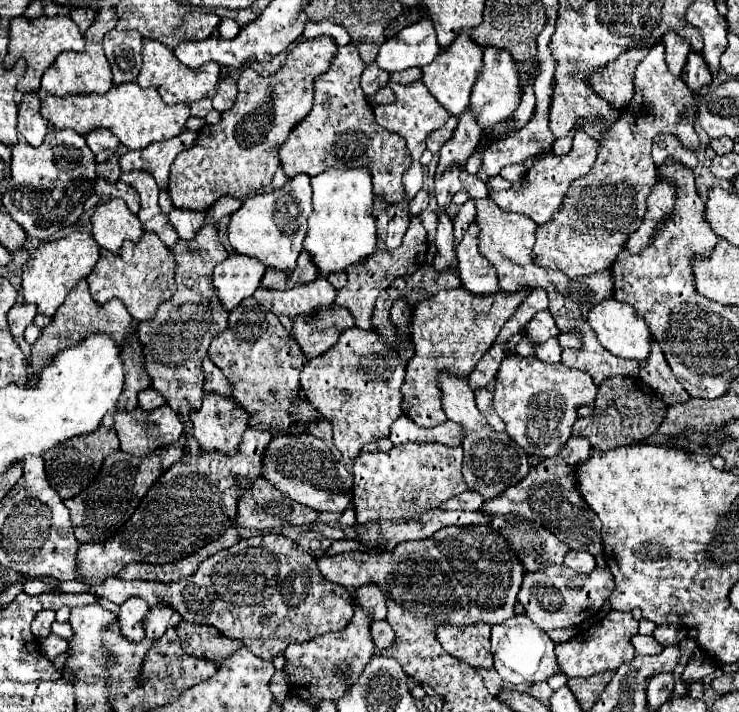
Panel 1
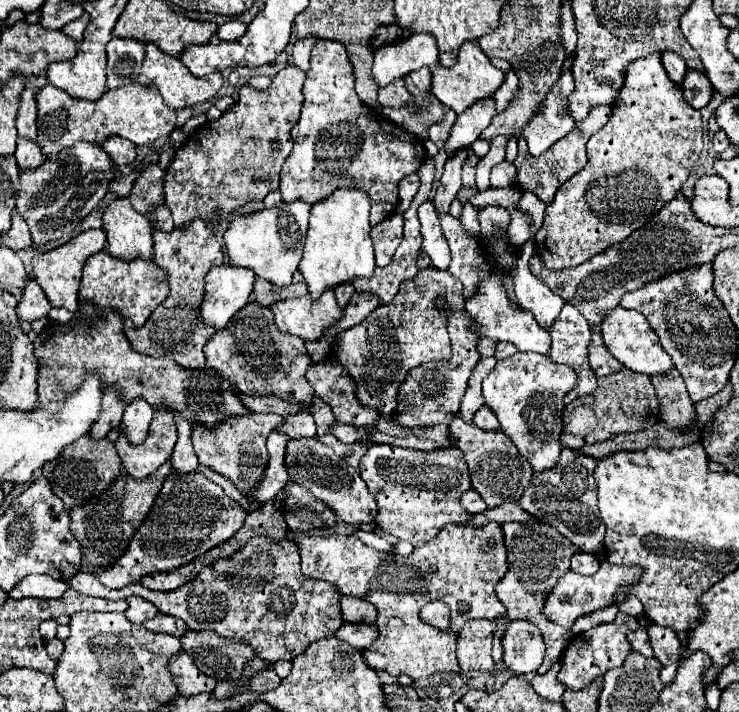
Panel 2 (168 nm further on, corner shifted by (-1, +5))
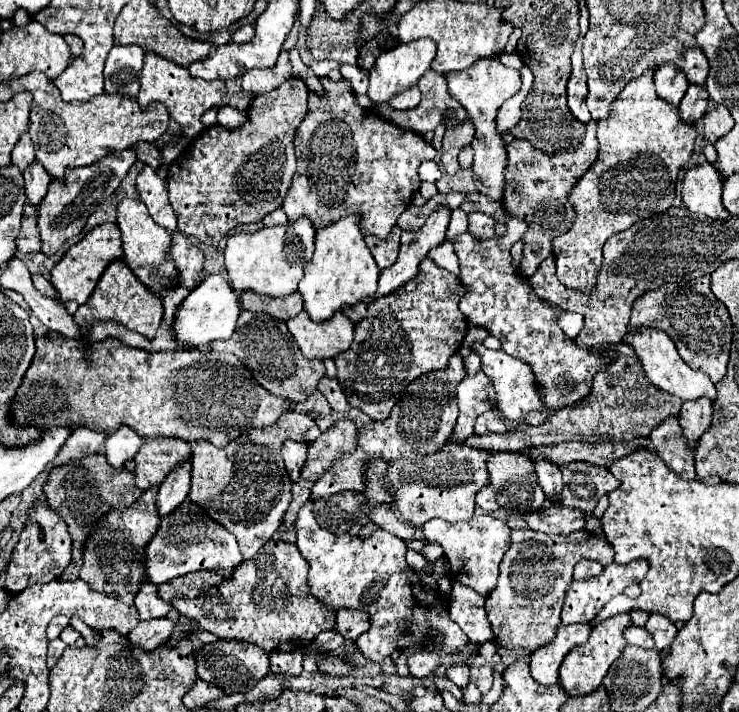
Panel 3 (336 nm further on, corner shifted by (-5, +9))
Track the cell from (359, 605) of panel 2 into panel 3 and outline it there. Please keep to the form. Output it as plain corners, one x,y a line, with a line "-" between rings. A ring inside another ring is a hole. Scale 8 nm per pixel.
338,610
334,628
344,638
358,640
358,636
370,628
370,620
368,620
368,614
364,614
362,610

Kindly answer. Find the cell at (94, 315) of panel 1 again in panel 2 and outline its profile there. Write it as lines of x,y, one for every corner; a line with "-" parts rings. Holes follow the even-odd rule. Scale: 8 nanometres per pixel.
80,304
78,310
92,320
92,324
82,326
86,330
46,330
34,342
34,354
38,358
38,406
64,402
70,392
78,390
88,374
96,374
104,386
116,388
126,402
140,396
152,408
178,412
192,424
202,424
206,428
214,428
228,418
250,414
240,400
238,388
218,370
188,370
180,364
176,366
176,362
168,358
154,360
138,354
124,338
122,318
114,310
108,310
104,316
96,316
96,308
88,304

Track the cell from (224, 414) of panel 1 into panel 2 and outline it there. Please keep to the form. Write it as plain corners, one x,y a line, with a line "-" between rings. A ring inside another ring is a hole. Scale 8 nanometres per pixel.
248,414
244,418
232,418
232,422
226,422
224,426
216,426
212,434
206,434
204,426
194,426
192,434
192,444
194,452
198,456
198,464
204,468
210,468
224,478
228,478
236,490
240,492
238,504
252,512
256,510
256,504
252,502
256,486
260,484
264,470
268,466
268,450
266,450
266,438
270,432
274,432
278,426
284,424
284,418
278,414

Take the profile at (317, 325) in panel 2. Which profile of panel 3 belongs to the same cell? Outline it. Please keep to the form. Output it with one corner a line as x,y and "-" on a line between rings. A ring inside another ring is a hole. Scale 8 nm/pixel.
300,312
296,318
288,318
286,326
306,358
334,358
354,338
354,322
342,312
334,314
328,322
312,322
312,318

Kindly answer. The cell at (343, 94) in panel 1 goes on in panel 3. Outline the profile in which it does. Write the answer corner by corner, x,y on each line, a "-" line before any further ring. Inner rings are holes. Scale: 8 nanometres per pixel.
320,78
320,82
324,86
324,92
310,92
308,114
296,130
294,146
298,166
282,208
290,222
294,222
300,216
308,216
316,228
328,226
348,214
360,214
360,226
364,234
386,238
392,226
396,224
398,216
406,210
412,196
420,188
418,166
424,160
436,158
436,150
420,134
412,130
400,130
396,124
380,118
376,110
362,108
346,78
340,78
338,82
332,82
330,78

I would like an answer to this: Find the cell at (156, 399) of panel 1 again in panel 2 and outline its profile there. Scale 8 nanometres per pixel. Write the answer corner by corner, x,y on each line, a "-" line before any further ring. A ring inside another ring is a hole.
134,398
132,404
126,406
122,422
120,422
120,432
126,436
130,444
140,444
144,442
148,434
148,426
152,420
152,408
144,402
144,398

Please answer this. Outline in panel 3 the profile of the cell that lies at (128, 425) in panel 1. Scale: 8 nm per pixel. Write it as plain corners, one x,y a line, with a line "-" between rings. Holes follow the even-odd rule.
150,438
150,440
144,440
142,448
138,450
138,454
134,456
134,464
136,464
136,470
134,470
134,476
136,476
136,486
140,490
148,490
156,484
160,484
164,480
164,476
180,462
184,462
188,456
192,454
190,450
190,444
188,442
180,442
180,438

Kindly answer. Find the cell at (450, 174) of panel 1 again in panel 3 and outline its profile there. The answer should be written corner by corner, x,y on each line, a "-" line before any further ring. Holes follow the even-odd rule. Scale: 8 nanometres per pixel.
510,218
508,232
500,238
480,242
472,238
472,234
464,232
456,236
452,244
460,258
460,282
466,290
460,298
462,314
470,324
478,324
496,336
506,354
522,358
534,368
536,380
546,398
546,408
542,412
530,412
526,424
538,426
554,410
582,400
590,392
592,376
606,368
606,358
580,350
572,338
564,336
564,330
556,324
556,318
564,310
552,306
552,302
544,298
538,298
530,282
512,266
510,248
526,234
526,230
528,224
522,218

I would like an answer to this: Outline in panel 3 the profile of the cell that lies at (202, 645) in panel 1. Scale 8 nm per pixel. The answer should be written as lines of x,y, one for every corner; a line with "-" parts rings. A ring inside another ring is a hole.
218,640
214,644
208,644
202,652
206,652
202,658
196,658
196,672
202,680
222,688
226,694
234,692
246,692
250,690
258,680
262,680
270,672
268,652
260,650
254,644
246,644
240,640

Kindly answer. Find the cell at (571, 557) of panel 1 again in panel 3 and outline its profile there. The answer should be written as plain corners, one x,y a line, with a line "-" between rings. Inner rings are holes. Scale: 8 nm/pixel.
584,560
584,562
580,562
580,564
574,566
574,578
584,580
584,578
590,578
590,576
598,576
600,570
602,570
602,566
598,562

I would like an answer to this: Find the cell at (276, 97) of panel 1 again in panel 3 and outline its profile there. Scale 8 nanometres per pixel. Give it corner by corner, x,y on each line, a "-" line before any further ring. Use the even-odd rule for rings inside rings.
288,78
274,92
260,94
248,108
248,118
238,128
224,128
220,124
204,128
190,146
190,150
182,156
178,166
170,166
168,170
168,192
170,204
178,218
178,230
186,236
196,236
204,244
218,244
232,228
240,224
250,224
264,218
268,212
276,210
284,202
286,190
290,188
296,158
294,158
294,132
306,116
308,88
302,78

